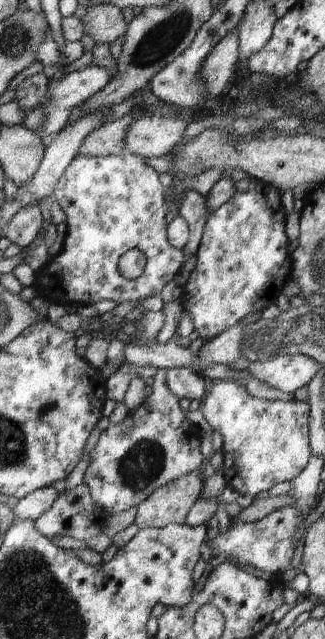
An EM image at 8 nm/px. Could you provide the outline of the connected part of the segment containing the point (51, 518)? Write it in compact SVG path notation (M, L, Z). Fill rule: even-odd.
M81 484L57 497L51 509L42 513L41 517L34 521L34 525L39 533L47 538L59 535L59 537L73 537L73 539L89 541L103 533L108 516L108 513L93 503L87 485Z

